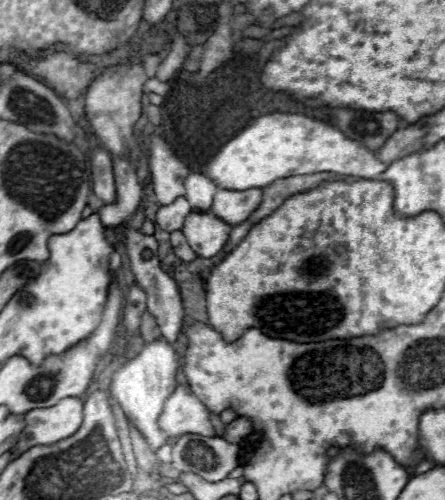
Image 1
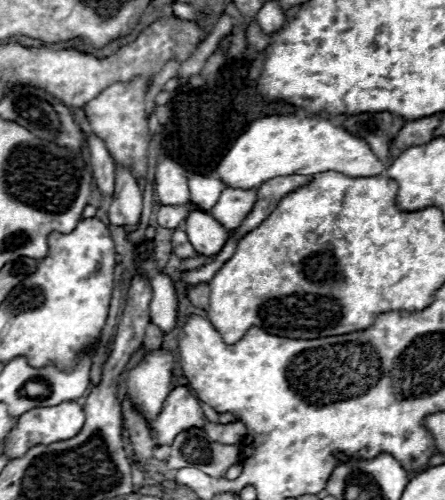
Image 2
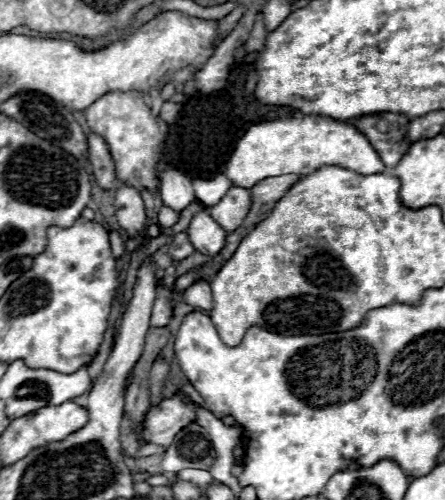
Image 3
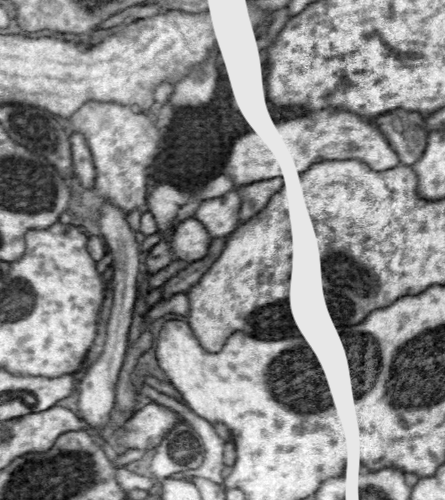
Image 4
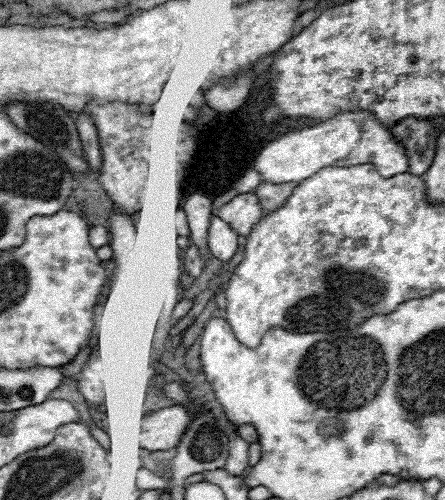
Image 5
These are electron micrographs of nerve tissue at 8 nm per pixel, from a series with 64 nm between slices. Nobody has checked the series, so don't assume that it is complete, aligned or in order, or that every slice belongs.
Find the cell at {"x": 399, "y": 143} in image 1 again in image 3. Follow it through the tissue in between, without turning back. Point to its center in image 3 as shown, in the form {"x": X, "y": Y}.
{"x": 431, "y": 125}

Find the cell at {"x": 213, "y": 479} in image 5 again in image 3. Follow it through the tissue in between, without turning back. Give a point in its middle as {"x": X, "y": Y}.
{"x": 222, "y": 497}

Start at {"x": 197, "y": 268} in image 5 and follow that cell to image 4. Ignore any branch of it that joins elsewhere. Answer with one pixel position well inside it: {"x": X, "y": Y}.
{"x": 160, "y": 256}

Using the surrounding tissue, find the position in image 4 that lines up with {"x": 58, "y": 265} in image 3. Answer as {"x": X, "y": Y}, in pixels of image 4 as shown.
{"x": 39, "y": 271}

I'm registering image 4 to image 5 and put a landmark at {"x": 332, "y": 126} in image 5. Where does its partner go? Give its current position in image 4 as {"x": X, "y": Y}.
{"x": 319, "y": 119}

